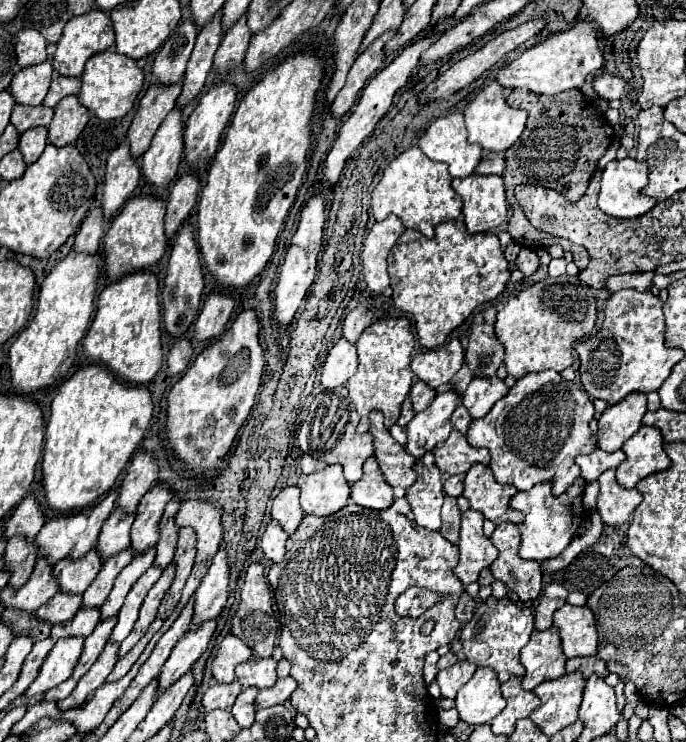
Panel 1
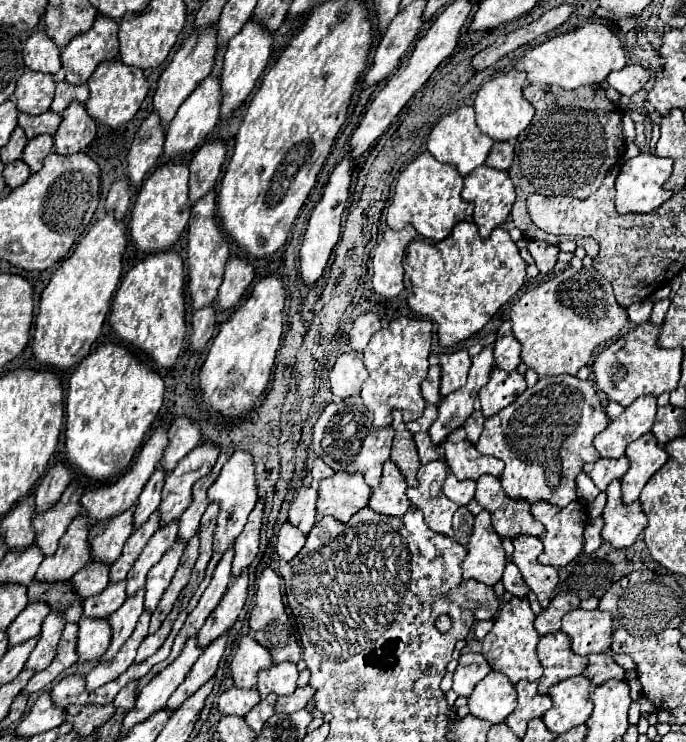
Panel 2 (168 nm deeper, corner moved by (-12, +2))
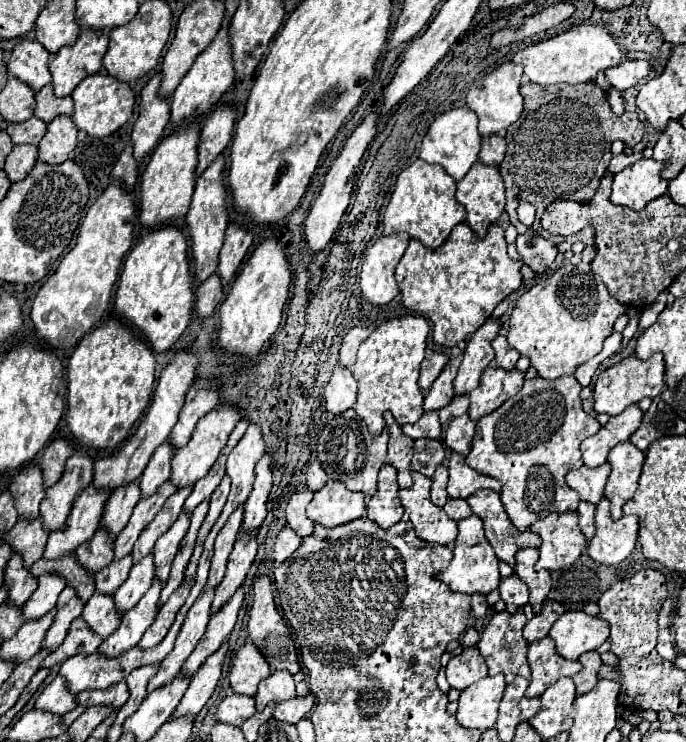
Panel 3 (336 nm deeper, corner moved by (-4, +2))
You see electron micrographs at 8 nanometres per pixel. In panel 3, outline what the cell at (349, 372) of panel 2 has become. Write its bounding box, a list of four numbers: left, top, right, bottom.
[324,364,358,414]

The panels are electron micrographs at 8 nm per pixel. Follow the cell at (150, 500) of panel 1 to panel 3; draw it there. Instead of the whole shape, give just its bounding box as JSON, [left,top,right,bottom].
[170,406,240,488]

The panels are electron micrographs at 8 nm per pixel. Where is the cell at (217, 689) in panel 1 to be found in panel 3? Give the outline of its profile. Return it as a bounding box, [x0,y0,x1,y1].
[216,694,256,726]

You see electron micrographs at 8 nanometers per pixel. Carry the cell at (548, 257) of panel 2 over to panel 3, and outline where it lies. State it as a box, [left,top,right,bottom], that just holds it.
[516,232,558,272]

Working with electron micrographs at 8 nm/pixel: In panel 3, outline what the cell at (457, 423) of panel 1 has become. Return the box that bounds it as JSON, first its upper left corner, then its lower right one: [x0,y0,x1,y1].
[444,414,474,456]

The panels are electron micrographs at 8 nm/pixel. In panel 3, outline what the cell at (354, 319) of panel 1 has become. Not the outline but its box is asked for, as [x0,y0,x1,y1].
[340,326,370,368]

